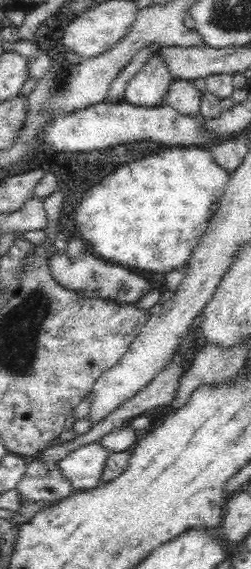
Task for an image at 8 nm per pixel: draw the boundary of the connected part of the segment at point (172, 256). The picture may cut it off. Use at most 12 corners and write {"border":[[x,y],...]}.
{"border":[[210,150],[130,161],[77,201],[113,264],[183,269],[230,172]]}

